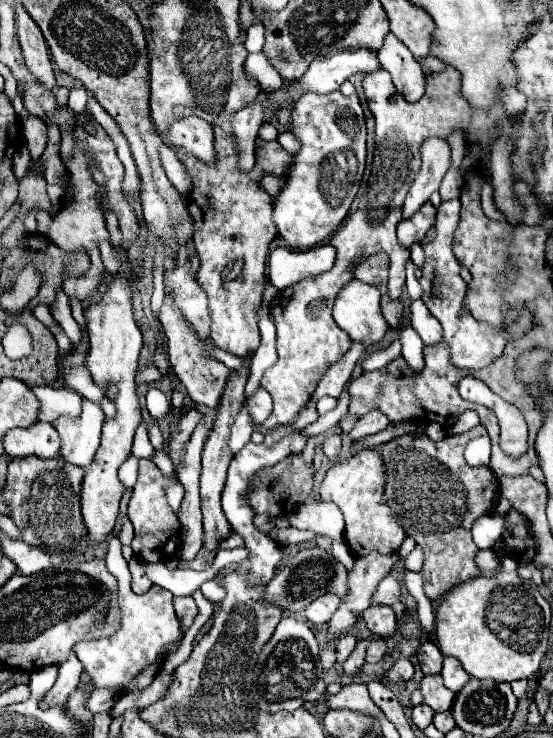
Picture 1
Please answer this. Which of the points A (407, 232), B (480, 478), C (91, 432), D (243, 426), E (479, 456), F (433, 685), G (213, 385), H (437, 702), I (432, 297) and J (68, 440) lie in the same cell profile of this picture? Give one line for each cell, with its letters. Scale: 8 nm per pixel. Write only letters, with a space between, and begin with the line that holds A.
A
B
C J
D
E
F H
G
I

